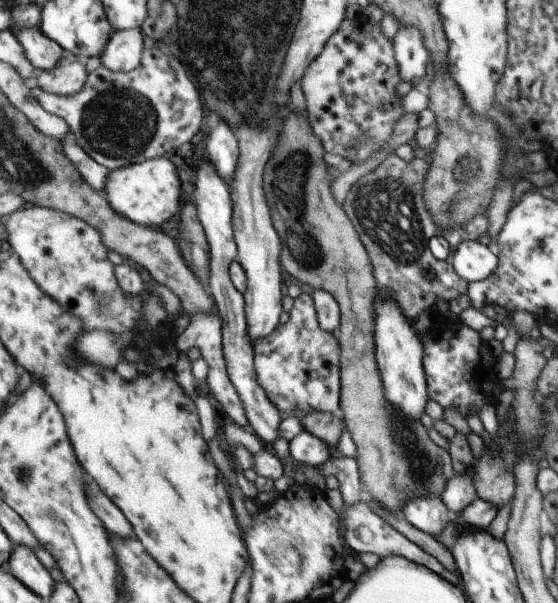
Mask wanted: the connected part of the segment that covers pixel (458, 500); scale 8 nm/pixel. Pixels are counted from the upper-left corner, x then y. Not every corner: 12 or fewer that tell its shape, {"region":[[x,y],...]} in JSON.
{"region":[[453,473],[439,499],[450,521],[477,499],[468,476]]}

